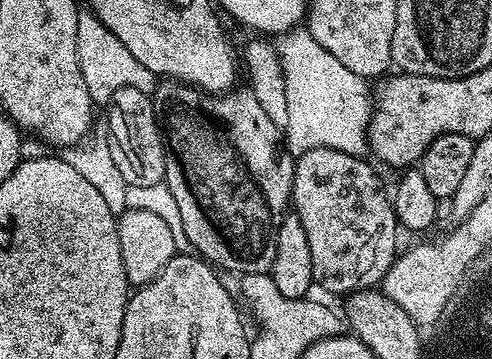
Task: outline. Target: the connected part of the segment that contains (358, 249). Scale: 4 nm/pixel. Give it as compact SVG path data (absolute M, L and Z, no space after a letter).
M325 147L310 149L295 160L290 203L306 231L314 283L340 297L375 288L398 254L398 224L389 192L380 188L376 171L366 160Z

